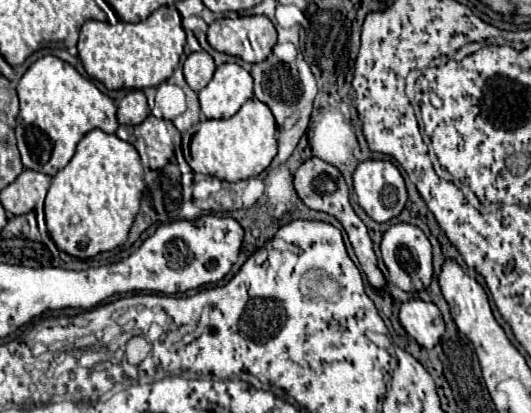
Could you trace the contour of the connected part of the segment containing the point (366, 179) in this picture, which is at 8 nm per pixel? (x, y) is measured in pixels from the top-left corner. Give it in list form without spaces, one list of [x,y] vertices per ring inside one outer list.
[[[363,160],[353,174],[353,190],[359,206],[377,222],[395,218],[407,202],[403,176],[389,160]]]

